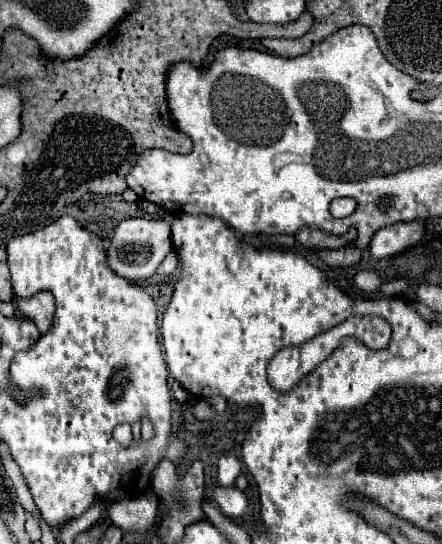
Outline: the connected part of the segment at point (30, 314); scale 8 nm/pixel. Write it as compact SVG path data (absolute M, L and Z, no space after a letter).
M39 292L29 300L17 300L17 308L23 316L37 324L41 334L45 334L55 316L55 298L49 292Z

